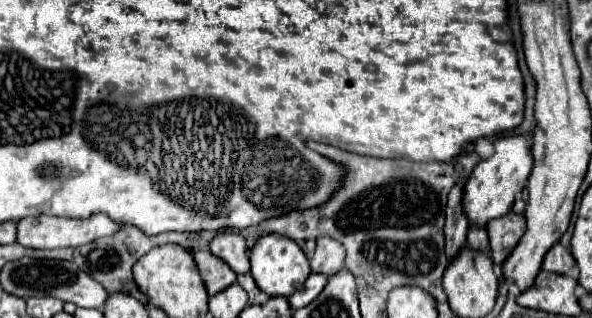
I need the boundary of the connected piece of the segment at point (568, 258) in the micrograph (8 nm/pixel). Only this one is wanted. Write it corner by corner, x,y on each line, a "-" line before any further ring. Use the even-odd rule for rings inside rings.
555,244
547,254
545,254
545,260
543,260
543,268
547,272
557,272
557,274
565,274
569,268
575,266
575,258
571,256
571,250
565,248
563,244

